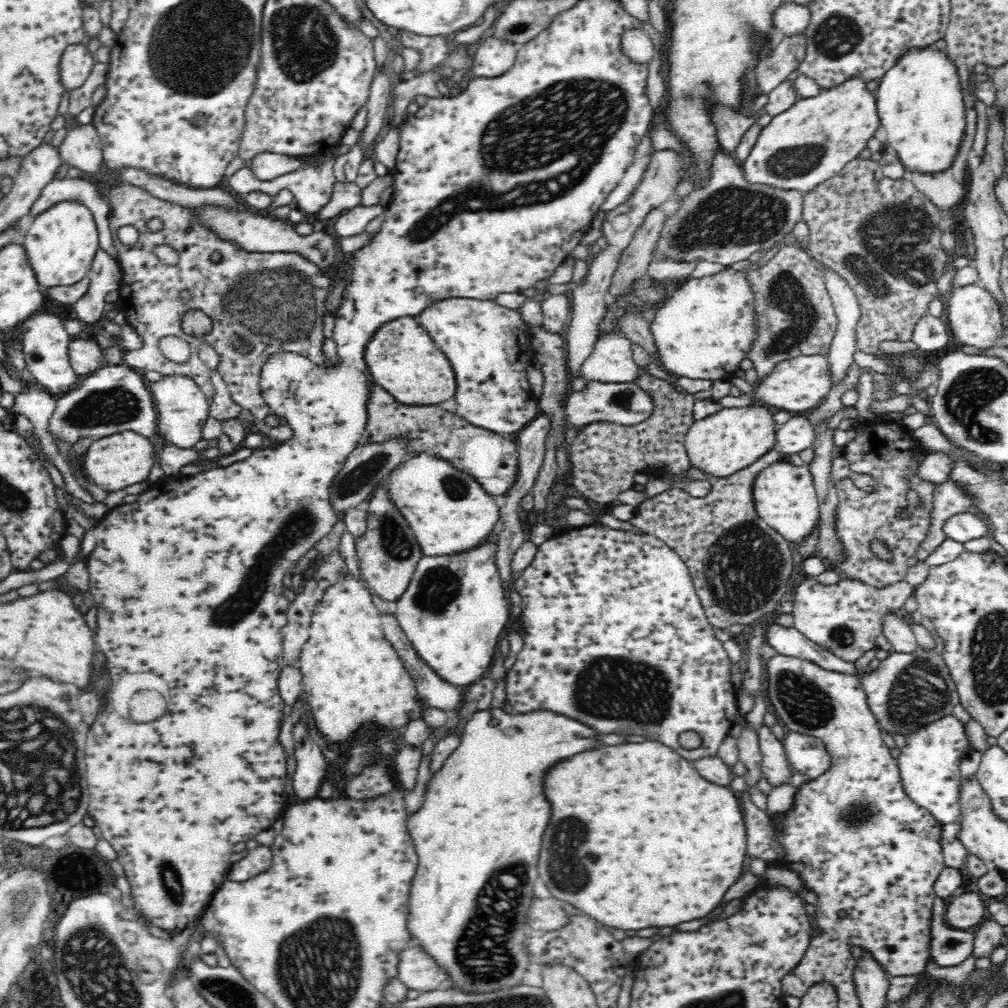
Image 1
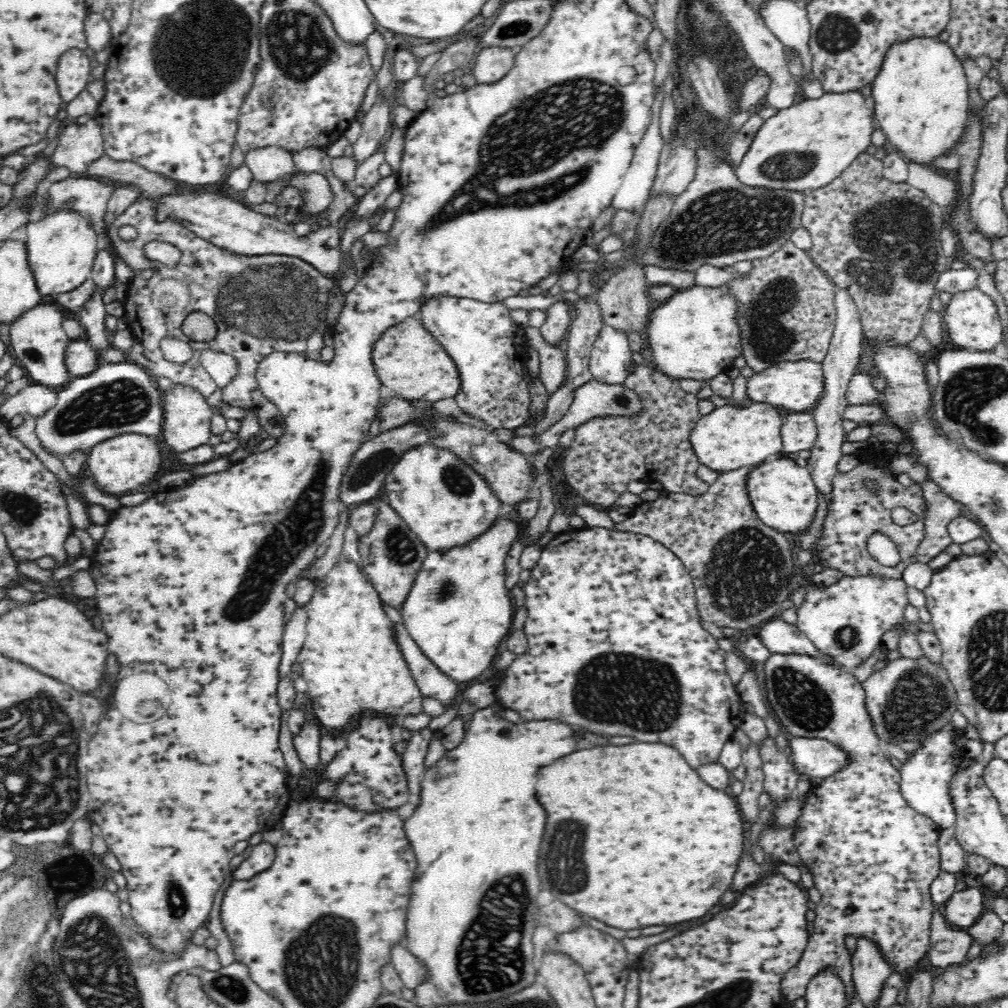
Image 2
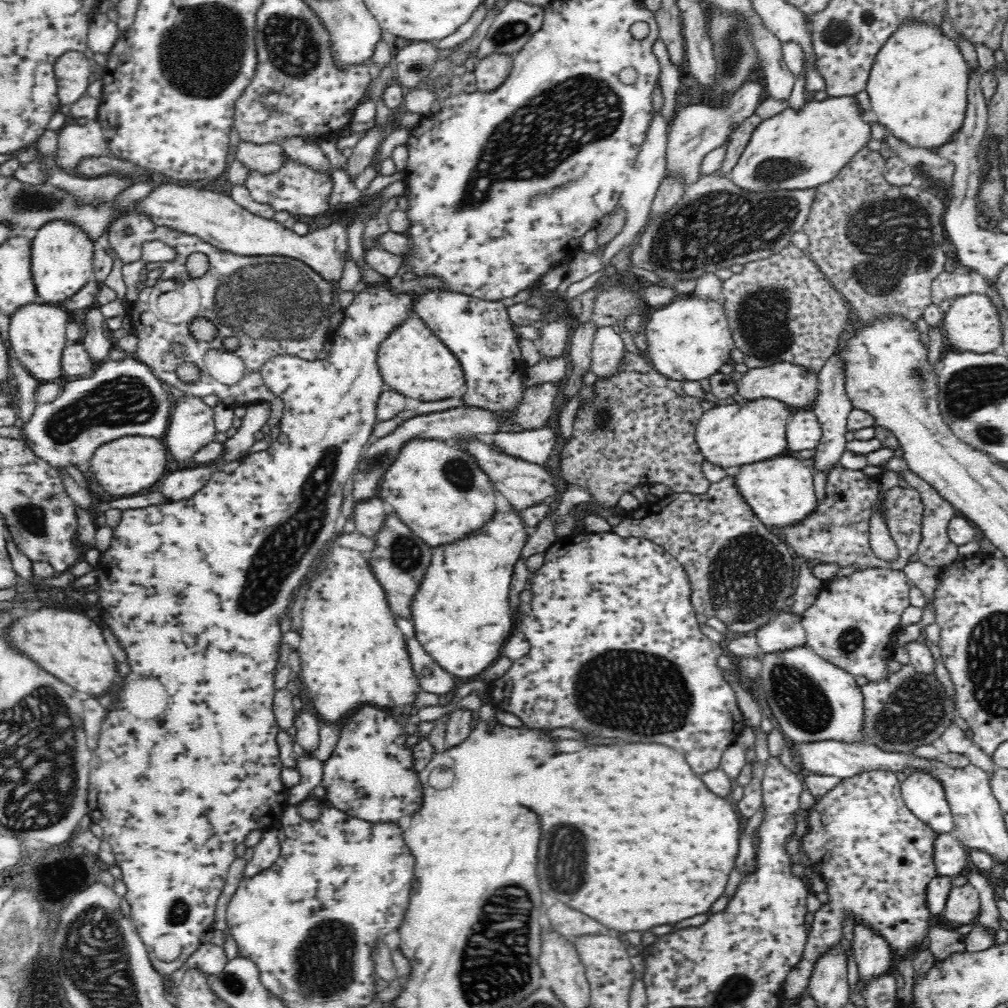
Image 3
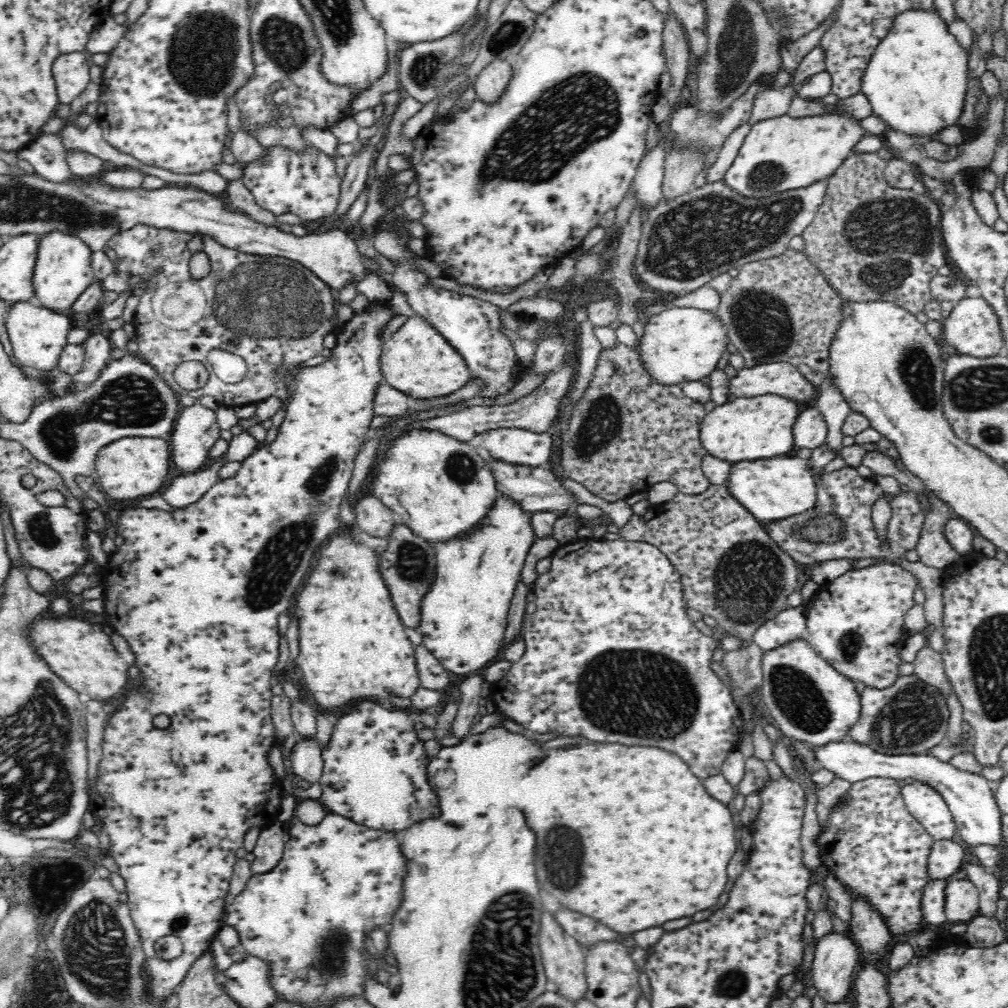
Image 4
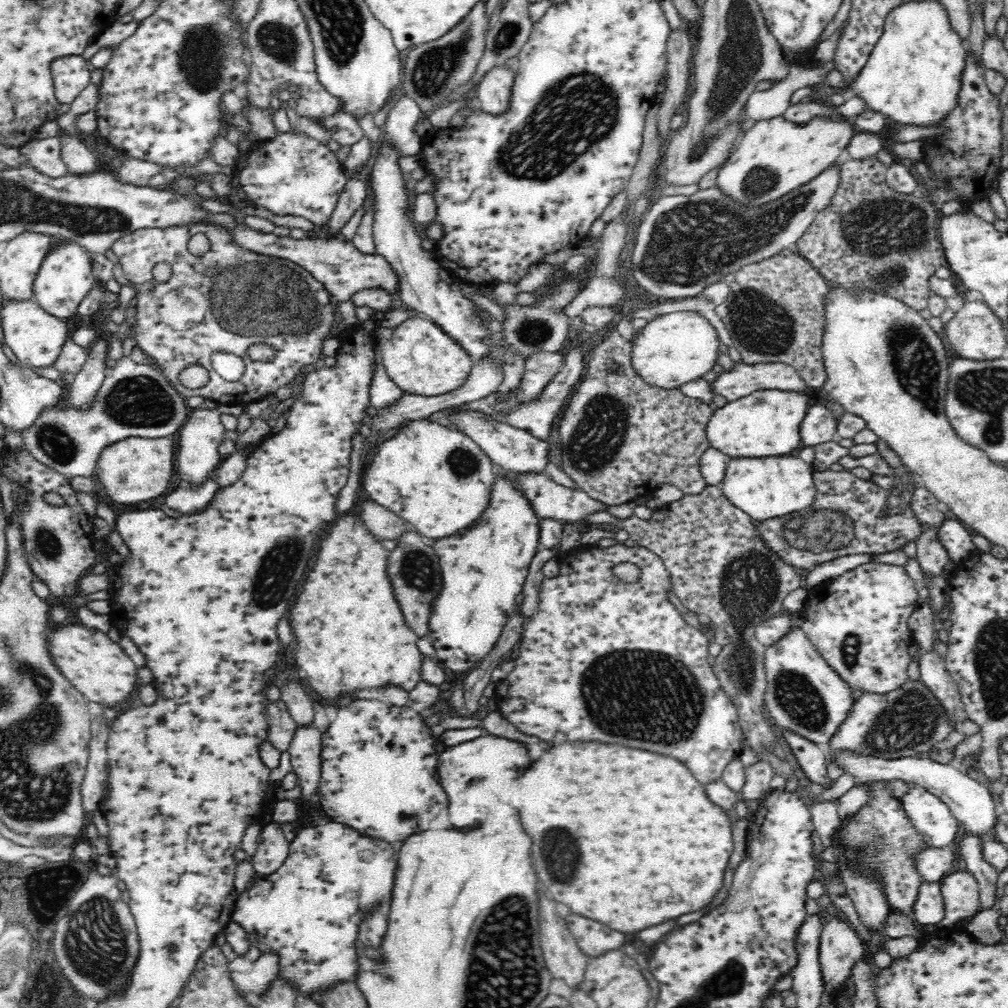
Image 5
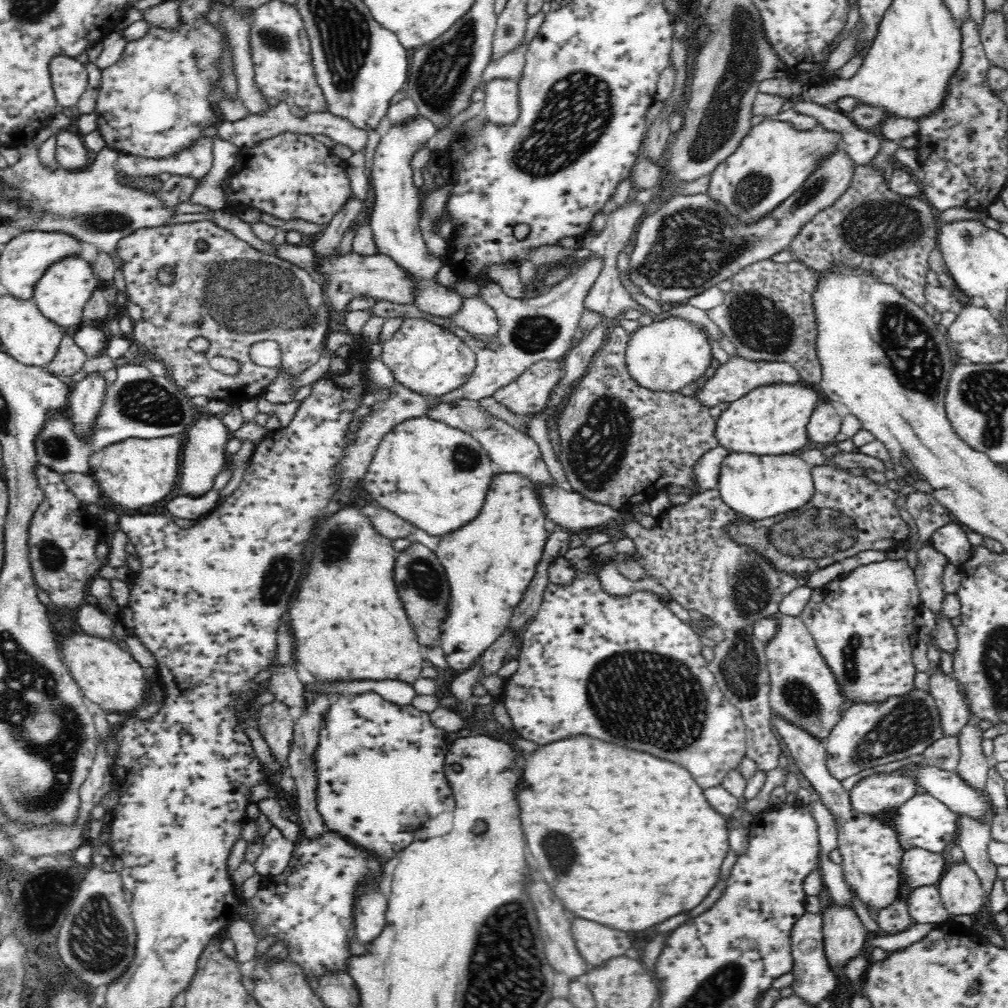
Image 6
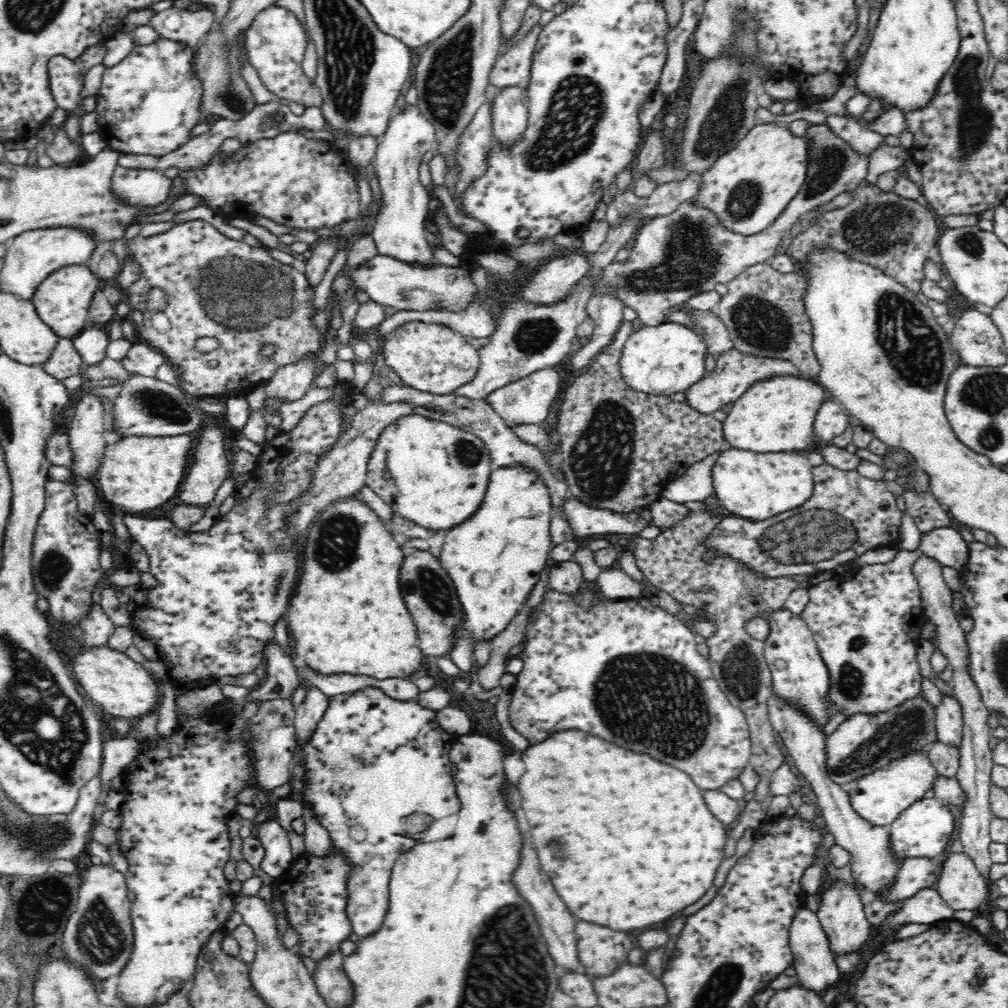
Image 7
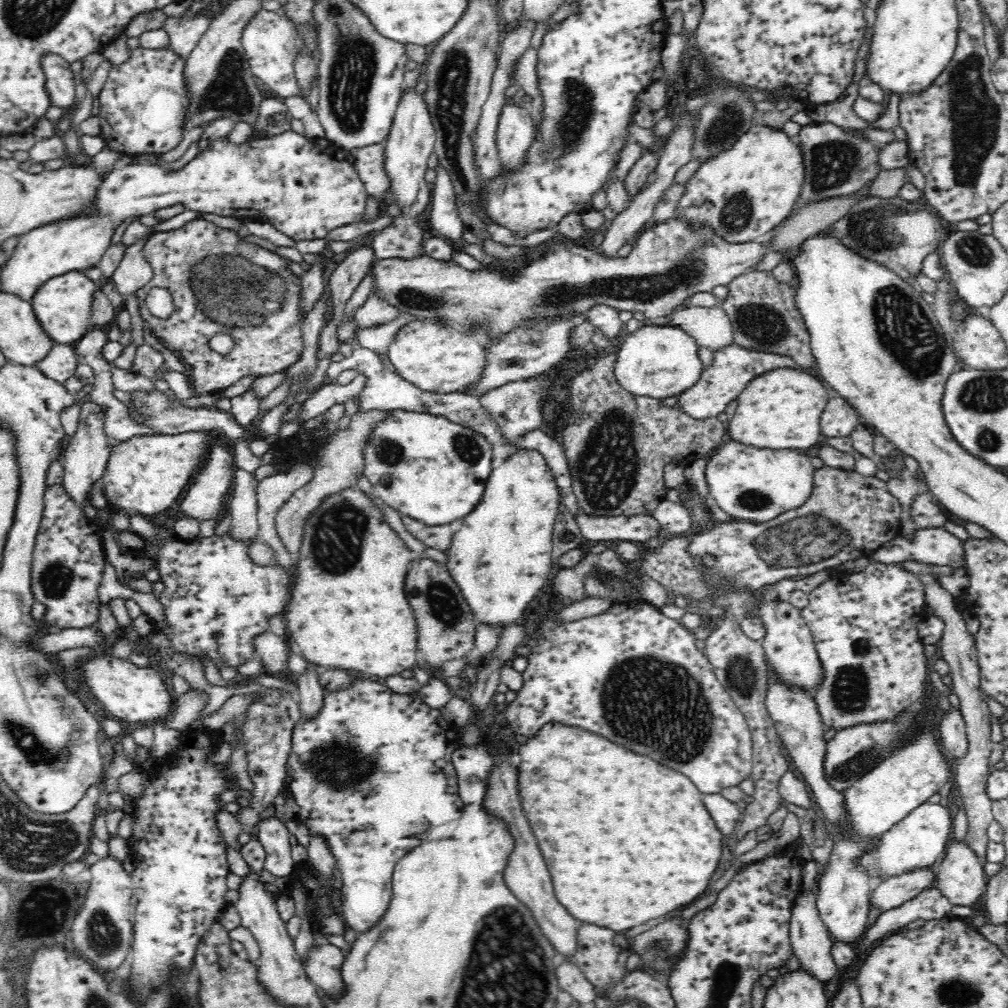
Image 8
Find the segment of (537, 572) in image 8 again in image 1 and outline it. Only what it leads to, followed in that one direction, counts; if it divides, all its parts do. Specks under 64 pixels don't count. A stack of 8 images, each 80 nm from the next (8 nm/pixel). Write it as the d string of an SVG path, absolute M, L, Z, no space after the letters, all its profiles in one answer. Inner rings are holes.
M490 536L486 543L460 556L422 556L416 563L406 592L393 604L395 617L418 659L452 687L472 685L493 665L498 636L508 620L510 609L505 597L507 586L503 586L497 574L494 552L496 540Z

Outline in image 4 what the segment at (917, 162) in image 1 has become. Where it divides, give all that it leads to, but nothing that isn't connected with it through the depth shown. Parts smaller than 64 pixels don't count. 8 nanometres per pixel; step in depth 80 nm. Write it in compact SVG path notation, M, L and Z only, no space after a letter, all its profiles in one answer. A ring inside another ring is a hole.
M938 11L902 12L870 59L863 77L861 91L872 105L873 115L916 141L938 140L938 134L958 125L965 112L969 56L947 28Z

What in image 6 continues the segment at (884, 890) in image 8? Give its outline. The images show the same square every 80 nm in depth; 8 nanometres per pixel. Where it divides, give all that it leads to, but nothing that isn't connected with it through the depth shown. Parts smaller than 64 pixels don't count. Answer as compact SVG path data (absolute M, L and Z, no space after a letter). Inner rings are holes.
M924 847L904 850L901 856L899 877L910 881L910 887L937 885L950 866L948 852L930 851Z

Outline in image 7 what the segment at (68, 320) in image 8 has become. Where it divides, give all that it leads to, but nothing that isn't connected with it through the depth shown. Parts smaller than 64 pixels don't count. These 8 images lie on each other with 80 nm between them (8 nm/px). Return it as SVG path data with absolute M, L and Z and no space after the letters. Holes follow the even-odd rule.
M85 263L67 264L51 272L37 286L31 298L38 315L58 333L60 338L72 338L88 326L88 307L94 293L98 291L98 276L94 275Z

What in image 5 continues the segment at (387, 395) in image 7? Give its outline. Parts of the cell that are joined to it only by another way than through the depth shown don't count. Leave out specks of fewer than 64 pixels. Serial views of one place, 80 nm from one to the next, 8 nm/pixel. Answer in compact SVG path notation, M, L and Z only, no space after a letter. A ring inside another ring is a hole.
M461 408L457 412L450 412L447 420L456 423L492 459L498 476L508 471L511 473L544 471L548 463L548 452L550 452L548 439L540 439L527 430L501 422L489 422L488 415L483 418L482 412L472 408Z

